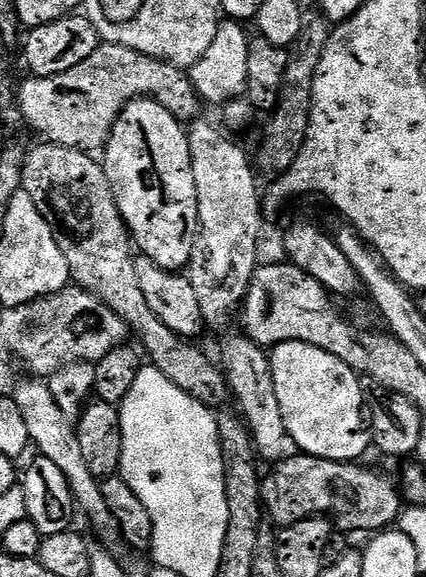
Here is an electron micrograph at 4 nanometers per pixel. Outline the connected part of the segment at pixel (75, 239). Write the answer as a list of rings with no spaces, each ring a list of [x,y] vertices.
[[[41,144],[27,152],[20,189],[29,195],[32,203],[36,203],[36,211],[40,211],[53,227],[60,251],[64,251],[64,259],[68,259],[71,282],[112,307],[112,311],[124,319],[127,330],[138,336],[137,344],[149,364],[180,387],[180,391],[192,395],[192,399],[201,405],[225,406],[231,396],[226,374],[215,362],[213,365],[194,343],[164,327],[152,307],[148,307],[144,291],[140,291],[140,278],[136,276],[136,249],[118,210],[114,187],[103,162],[93,161],[89,152],[80,149]]]

